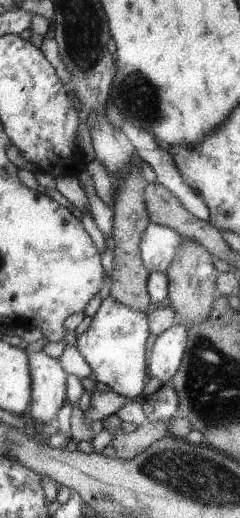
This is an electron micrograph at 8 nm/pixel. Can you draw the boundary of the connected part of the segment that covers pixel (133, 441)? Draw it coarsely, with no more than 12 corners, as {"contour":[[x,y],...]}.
{"contour":[[114,414],[103,421],[116,458],[129,461],[171,435],[169,421],[121,431]]}

